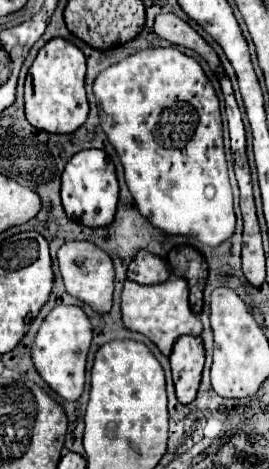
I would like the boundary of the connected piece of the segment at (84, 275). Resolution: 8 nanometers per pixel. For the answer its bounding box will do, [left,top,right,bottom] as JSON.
[57,242,115,314]

